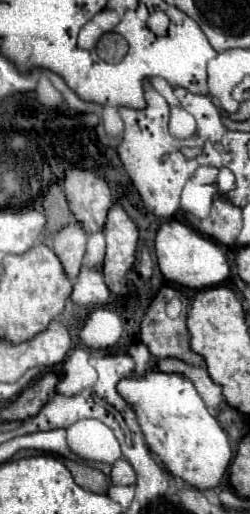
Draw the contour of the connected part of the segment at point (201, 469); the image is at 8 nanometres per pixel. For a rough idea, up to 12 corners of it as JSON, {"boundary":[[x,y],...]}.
{"boundary":[[153,370],[125,378],[147,446],[169,474],[207,490],[229,438],[195,386]]}

